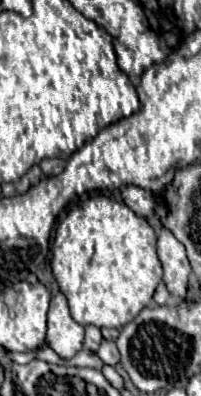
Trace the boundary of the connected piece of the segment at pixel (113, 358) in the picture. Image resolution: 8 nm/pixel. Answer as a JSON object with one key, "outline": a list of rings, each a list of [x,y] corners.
{"outline":[[[104,340],[102,346],[100,346],[100,350],[98,350],[98,356],[108,366],[118,366],[120,364],[120,352],[118,352],[118,348],[116,348],[114,342],[106,342]]]}

